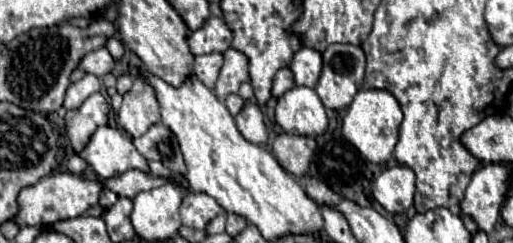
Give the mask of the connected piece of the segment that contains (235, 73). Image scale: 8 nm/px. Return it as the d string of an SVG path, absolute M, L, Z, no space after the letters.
M226 50L226 52L222 52L222 56L224 56L224 64L220 68L216 88L214 88L214 92L220 100L224 100L226 94L230 94L230 92L238 92L238 86L242 82L248 82L246 56L238 54L238 50Z

